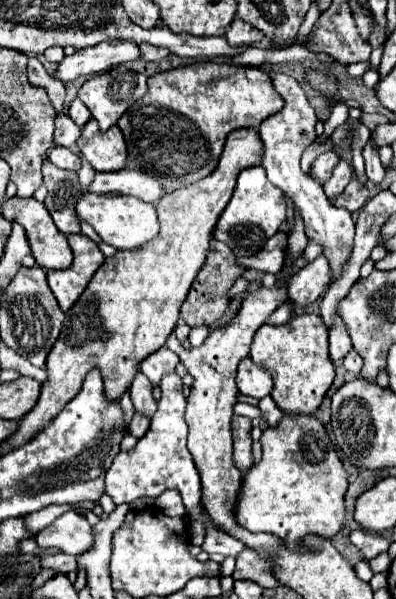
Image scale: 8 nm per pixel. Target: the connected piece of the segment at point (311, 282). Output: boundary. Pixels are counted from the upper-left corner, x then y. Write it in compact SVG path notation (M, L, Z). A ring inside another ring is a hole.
M324 254L312 260L306 268L296 272L288 282L288 304L296 312L316 302L332 282L332 270Z

